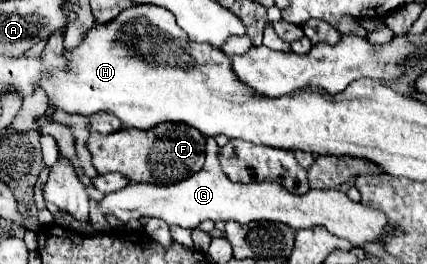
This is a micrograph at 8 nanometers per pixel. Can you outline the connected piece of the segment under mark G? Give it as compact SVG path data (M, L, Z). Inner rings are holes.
M208 137L206 139L206 163L204 167L194 173L192 177L174 183L174 185L152 185L152 183L128 183L126 187L106 193L102 201L98 201L98 209L104 215L112 215L122 223L142 217L158 217L168 225L178 225L186 229L198 227L202 221L212 219L216 221L236 221L236 223L250 223L250 221L278 221L286 223L292 229L312 229L312 227L326 227L332 235L348 239L352 245L362 247L368 241L378 241L384 231L388 231L386 215L362 205L354 203L346 193L336 189L318 191L312 189L304 195L292 195L278 183L232 183L220 167L218 161L218 143Z

